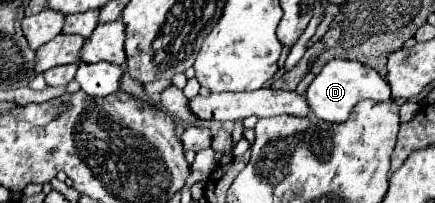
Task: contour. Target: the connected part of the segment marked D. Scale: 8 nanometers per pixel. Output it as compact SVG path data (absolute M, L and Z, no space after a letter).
M331 60L323 66L323 70L315 76L315 80L311 82L311 86L307 88L305 94L313 114L325 122L345 122L353 108L361 102L361 100L375 100L375 102L387 102L391 100L391 88L389 82L385 78L381 78L373 68L363 66L361 62L353 62L353 60Z

